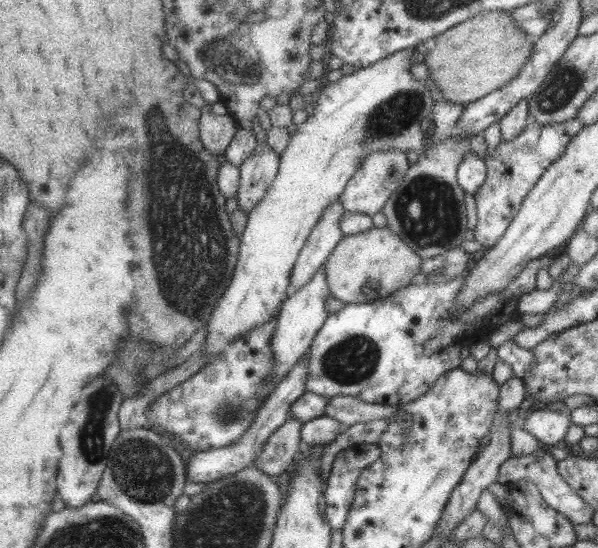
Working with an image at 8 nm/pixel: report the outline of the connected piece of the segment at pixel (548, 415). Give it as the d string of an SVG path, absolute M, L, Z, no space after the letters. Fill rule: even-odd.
M544 407L525 415L521 429L531 433L542 446L550 449L562 444L569 425L571 425L571 420L568 410L560 412Z

